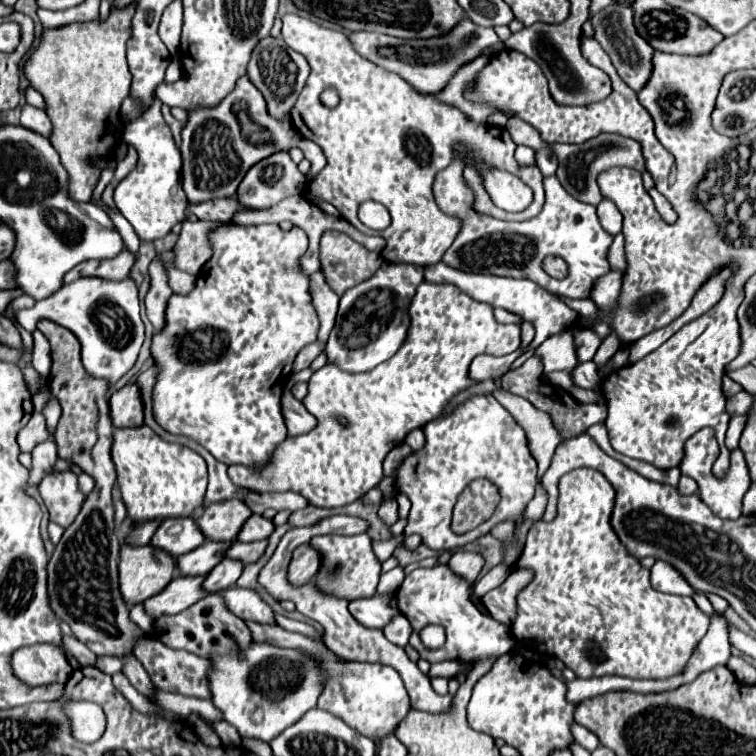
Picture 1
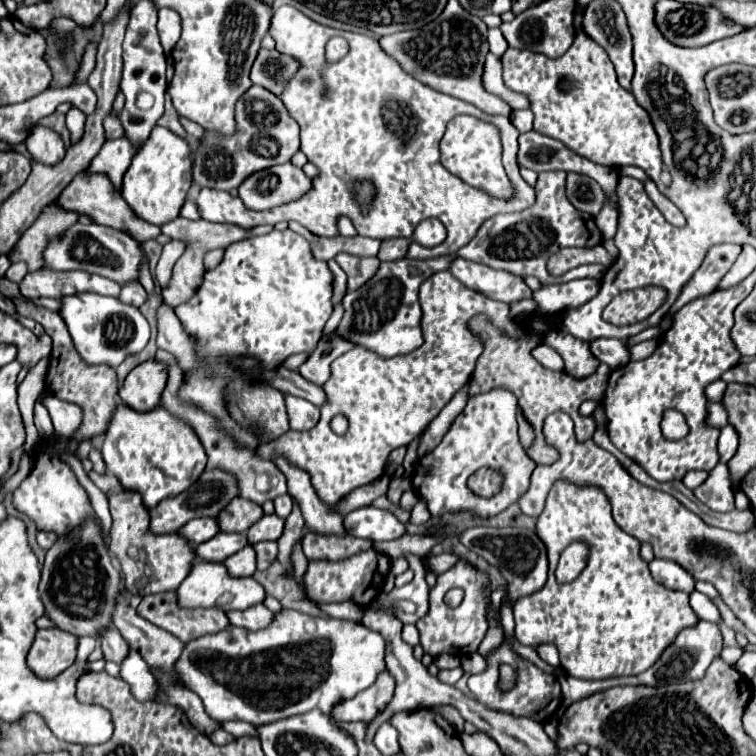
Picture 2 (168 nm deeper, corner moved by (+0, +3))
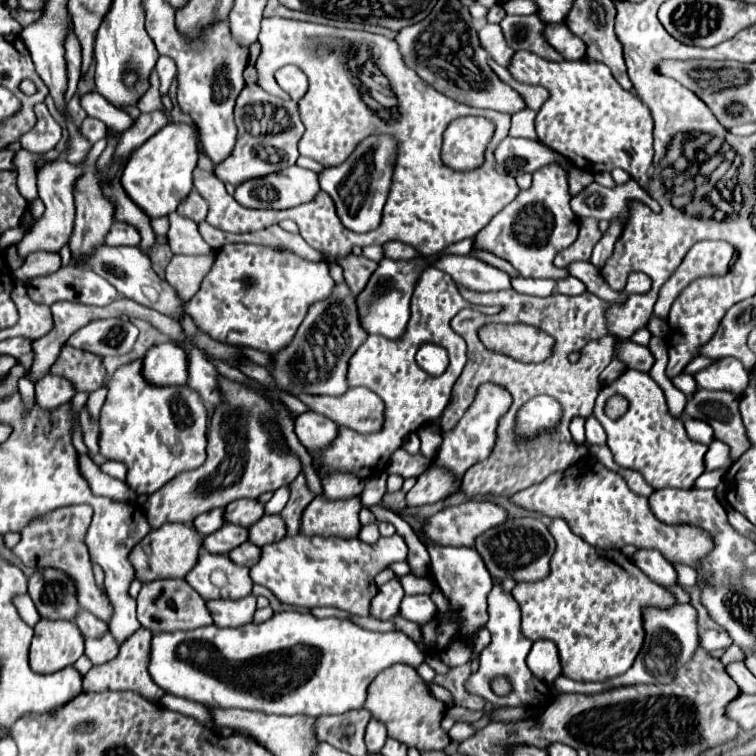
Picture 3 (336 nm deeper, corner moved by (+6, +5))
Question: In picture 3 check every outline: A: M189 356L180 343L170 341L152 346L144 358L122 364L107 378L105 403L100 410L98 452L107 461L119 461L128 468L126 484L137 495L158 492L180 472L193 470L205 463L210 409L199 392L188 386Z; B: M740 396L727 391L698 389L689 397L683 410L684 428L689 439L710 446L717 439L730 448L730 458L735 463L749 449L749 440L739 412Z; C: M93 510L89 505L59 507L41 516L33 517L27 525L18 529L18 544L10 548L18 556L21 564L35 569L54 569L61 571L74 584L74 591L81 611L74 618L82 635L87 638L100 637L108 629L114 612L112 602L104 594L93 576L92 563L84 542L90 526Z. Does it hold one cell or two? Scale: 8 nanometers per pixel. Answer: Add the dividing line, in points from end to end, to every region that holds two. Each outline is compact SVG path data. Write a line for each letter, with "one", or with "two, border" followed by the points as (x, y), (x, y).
A: two, border (144, 358), (143, 374), (149, 380), (157, 384), (187, 384)
B: two, border (683, 417), (702, 419), (711, 428), (713, 439)
C: two, border (81, 609), (90, 611), (107, 623)

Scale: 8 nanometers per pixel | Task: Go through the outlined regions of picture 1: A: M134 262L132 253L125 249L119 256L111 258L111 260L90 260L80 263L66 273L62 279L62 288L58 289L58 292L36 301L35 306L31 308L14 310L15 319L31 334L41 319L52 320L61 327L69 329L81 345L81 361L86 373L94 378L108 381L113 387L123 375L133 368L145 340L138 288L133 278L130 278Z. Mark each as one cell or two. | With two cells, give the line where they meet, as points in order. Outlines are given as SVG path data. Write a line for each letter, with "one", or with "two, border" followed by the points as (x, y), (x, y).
A: two, border (129, 278), (106, 280), (96, 276), (81, 276), (62, 286)

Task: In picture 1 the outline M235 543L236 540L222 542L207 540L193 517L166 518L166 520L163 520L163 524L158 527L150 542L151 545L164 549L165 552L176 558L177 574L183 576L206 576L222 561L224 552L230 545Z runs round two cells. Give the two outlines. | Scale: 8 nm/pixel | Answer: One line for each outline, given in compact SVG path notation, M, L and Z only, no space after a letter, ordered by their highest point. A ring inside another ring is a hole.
M193 517L166 518L150 544L177 558L200 547L207 537Z
M210 541L205 542L197 547L194 551L188 551L184 555L176 558L177 574L183 576L204 575L210 573L217 564L224 558L224 552L236 543L234 541Z

